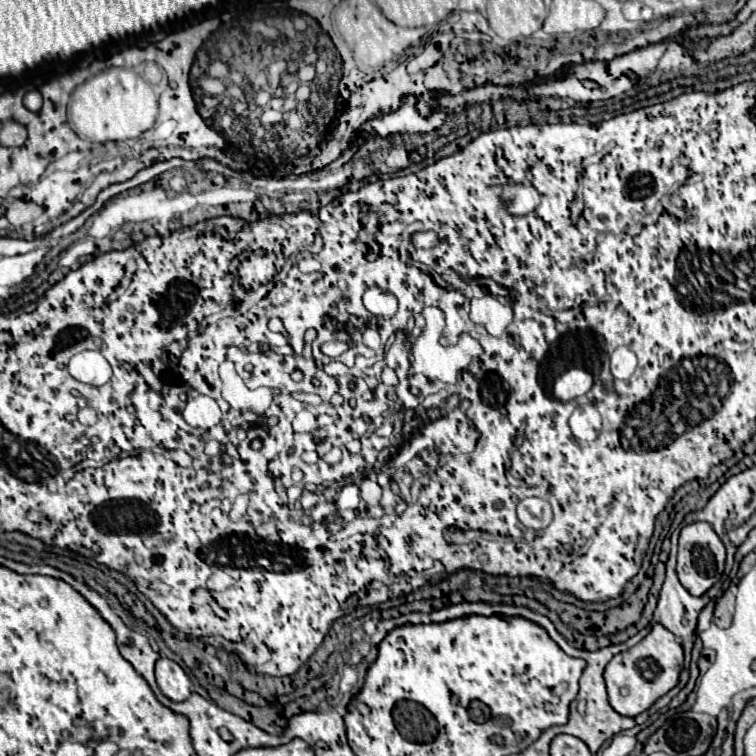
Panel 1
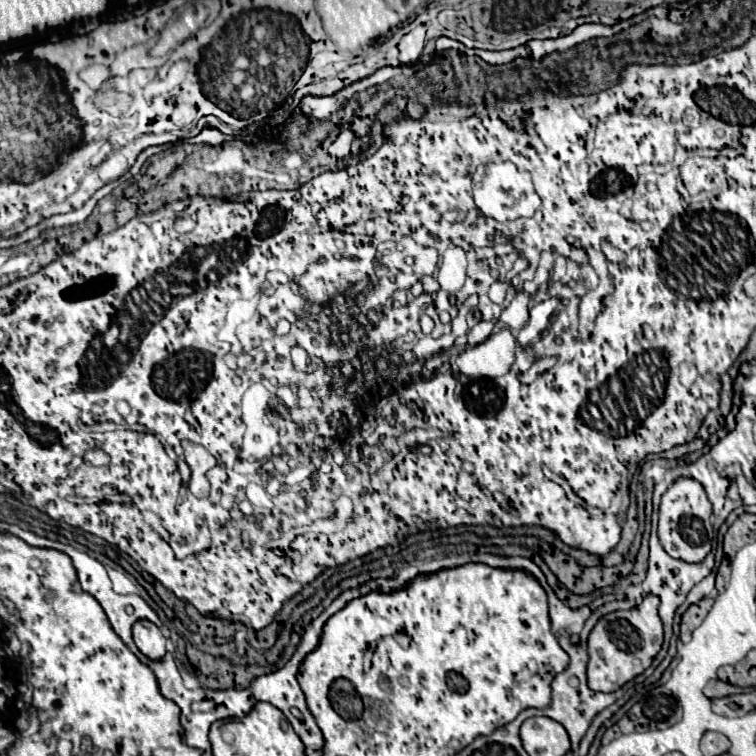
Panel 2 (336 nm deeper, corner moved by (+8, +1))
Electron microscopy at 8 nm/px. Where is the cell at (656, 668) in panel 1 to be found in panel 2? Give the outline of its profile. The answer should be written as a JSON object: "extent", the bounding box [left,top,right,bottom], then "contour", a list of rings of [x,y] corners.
{"extent":[589,595,663,693],"contour":[[[647,595],[639,607],[631,611],[615,611],[599,619],[589,635],[589,689],[613,693],[637,675],[641,675],[653,663],[653,657],[661,651],[663,645],[663,623],[657,609],[659,599],[655,595]]]}

